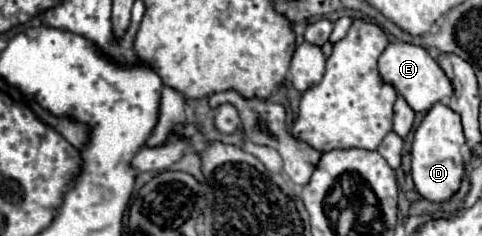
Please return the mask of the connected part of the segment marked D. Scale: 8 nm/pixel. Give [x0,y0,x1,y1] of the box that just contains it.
[412,103,466,203]

